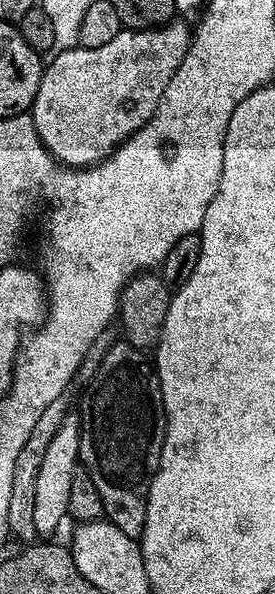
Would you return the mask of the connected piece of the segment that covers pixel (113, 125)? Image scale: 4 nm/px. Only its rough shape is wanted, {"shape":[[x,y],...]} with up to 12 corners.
{"shape":[[190,27],[57,50],[30,112],[90,167],[148,124]]}

